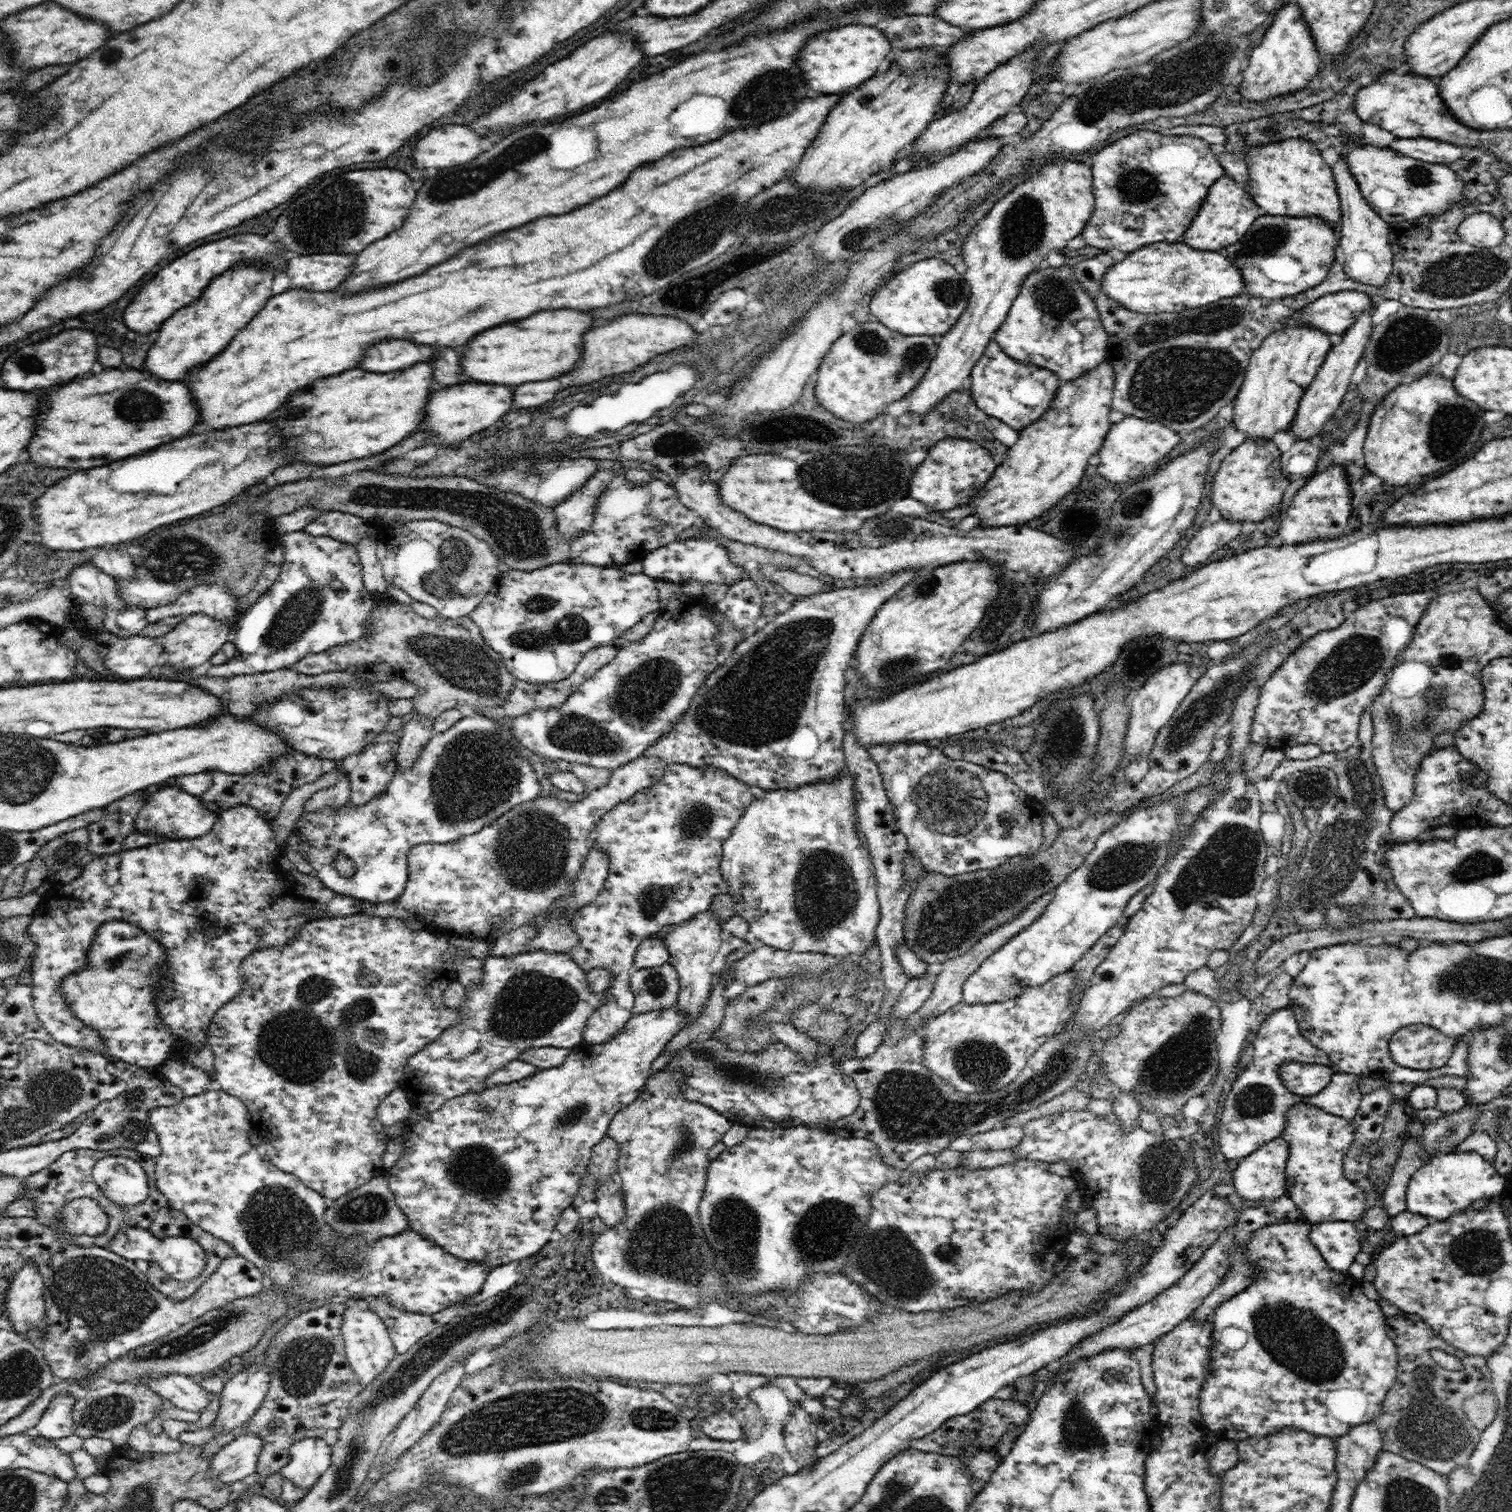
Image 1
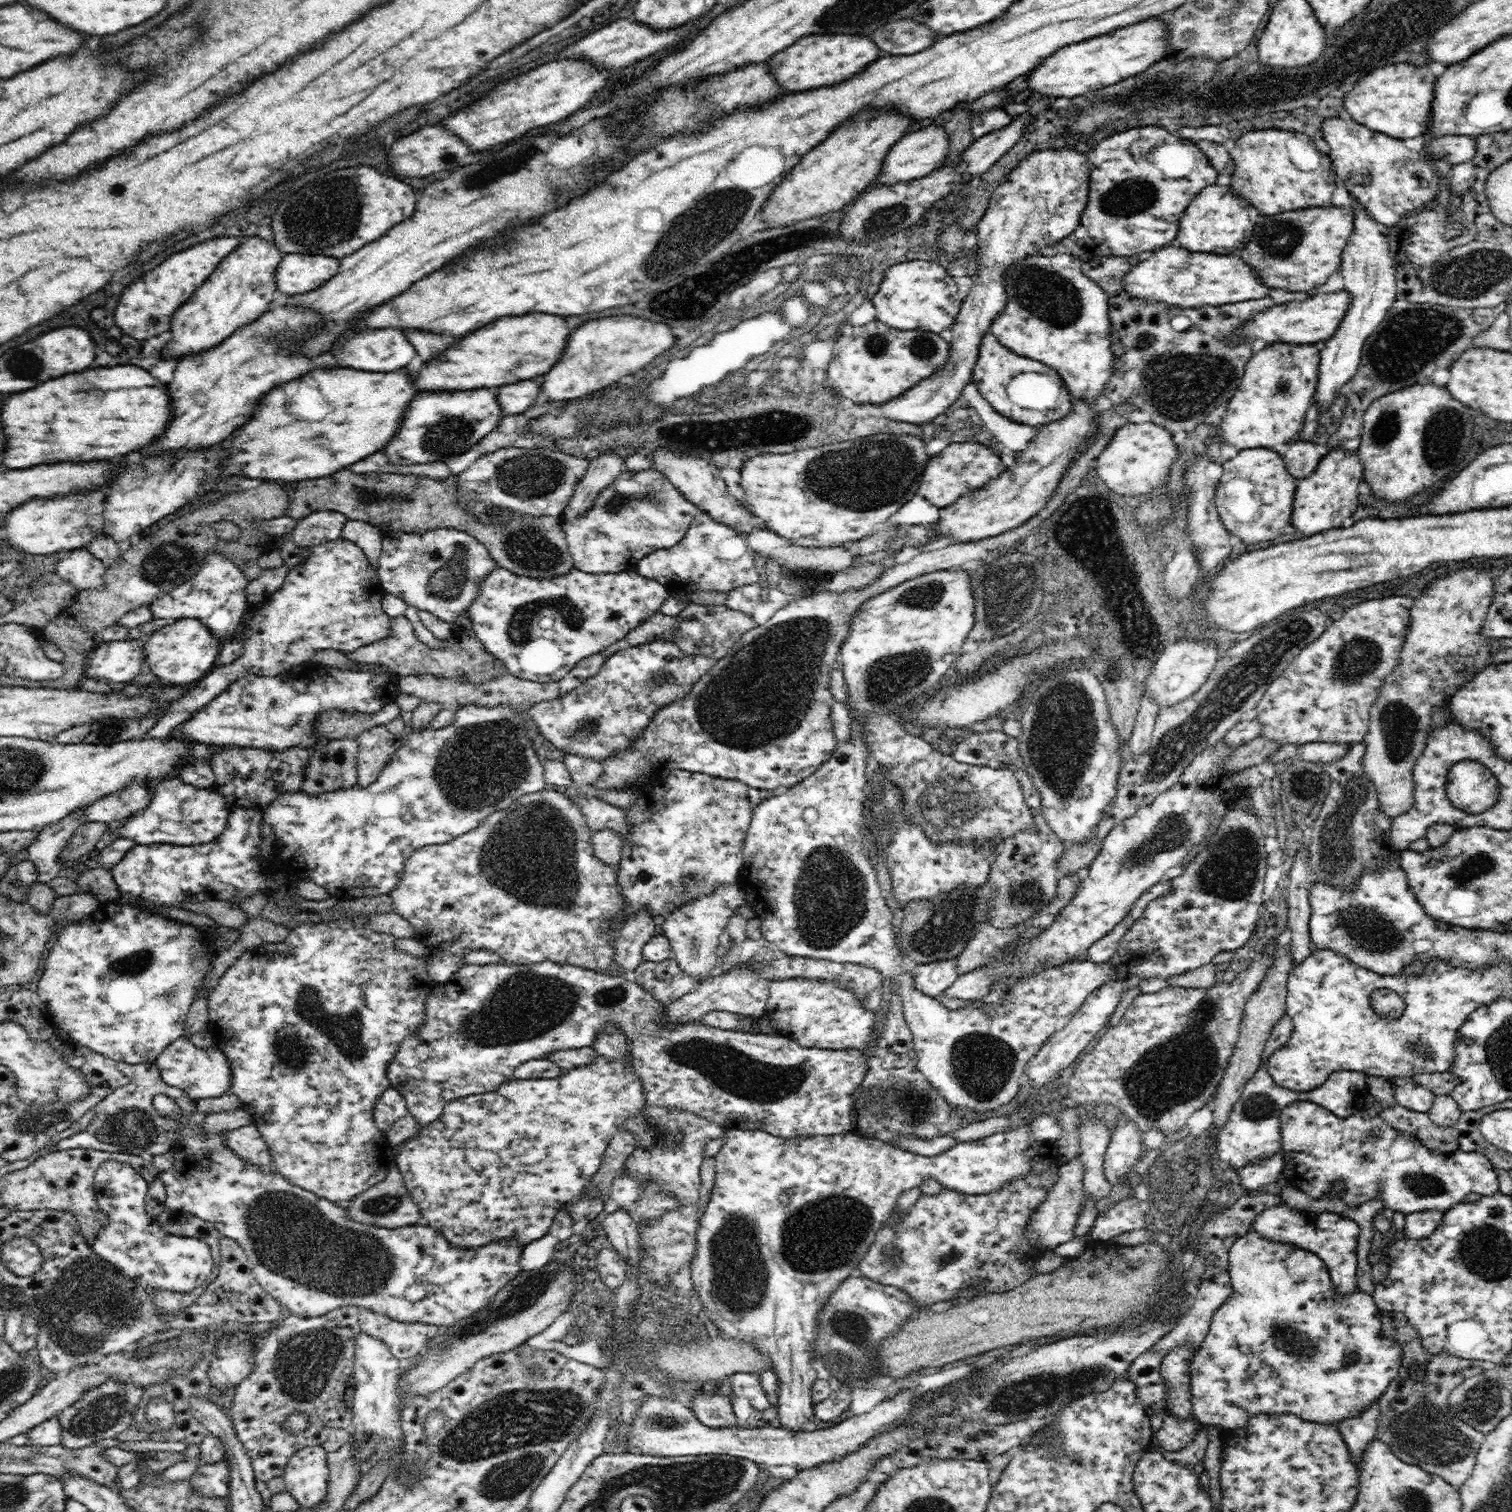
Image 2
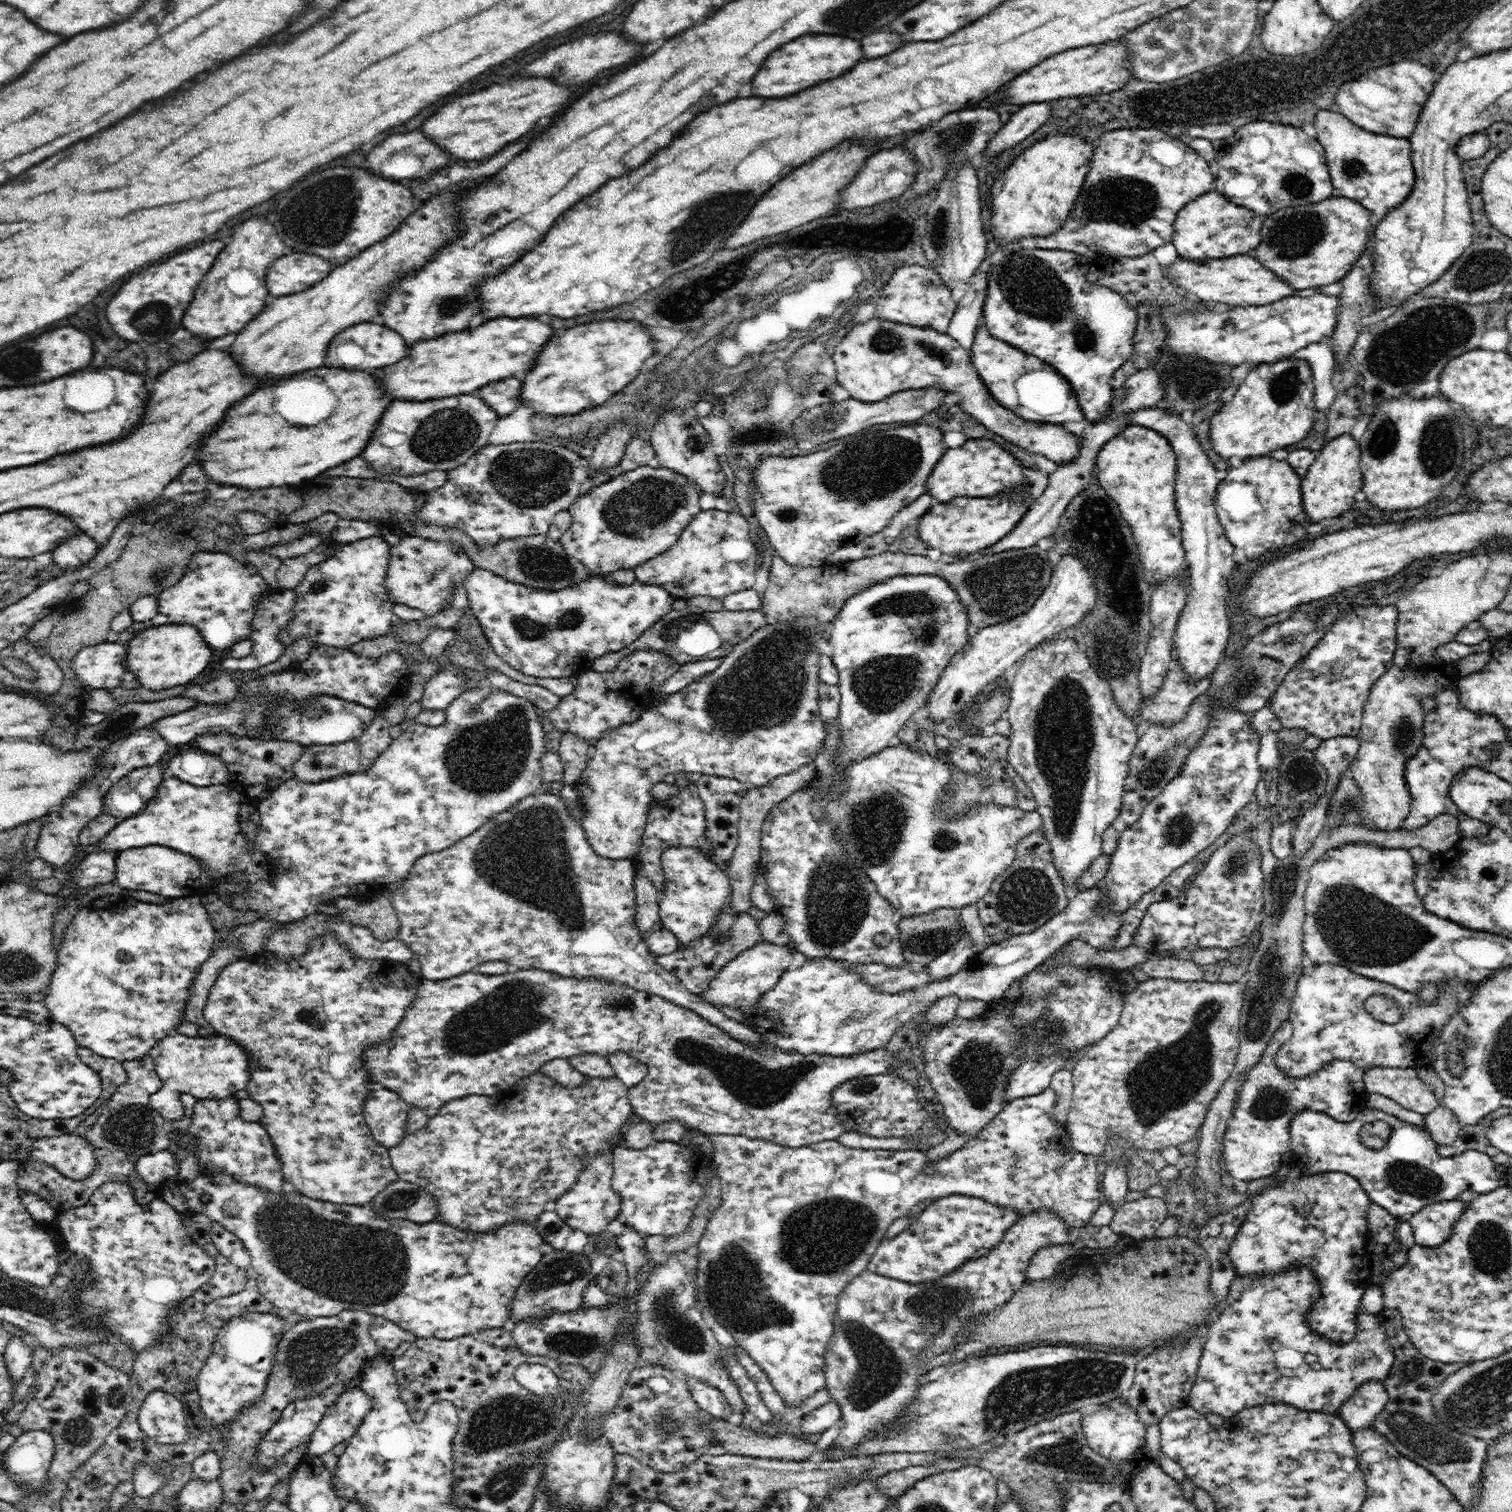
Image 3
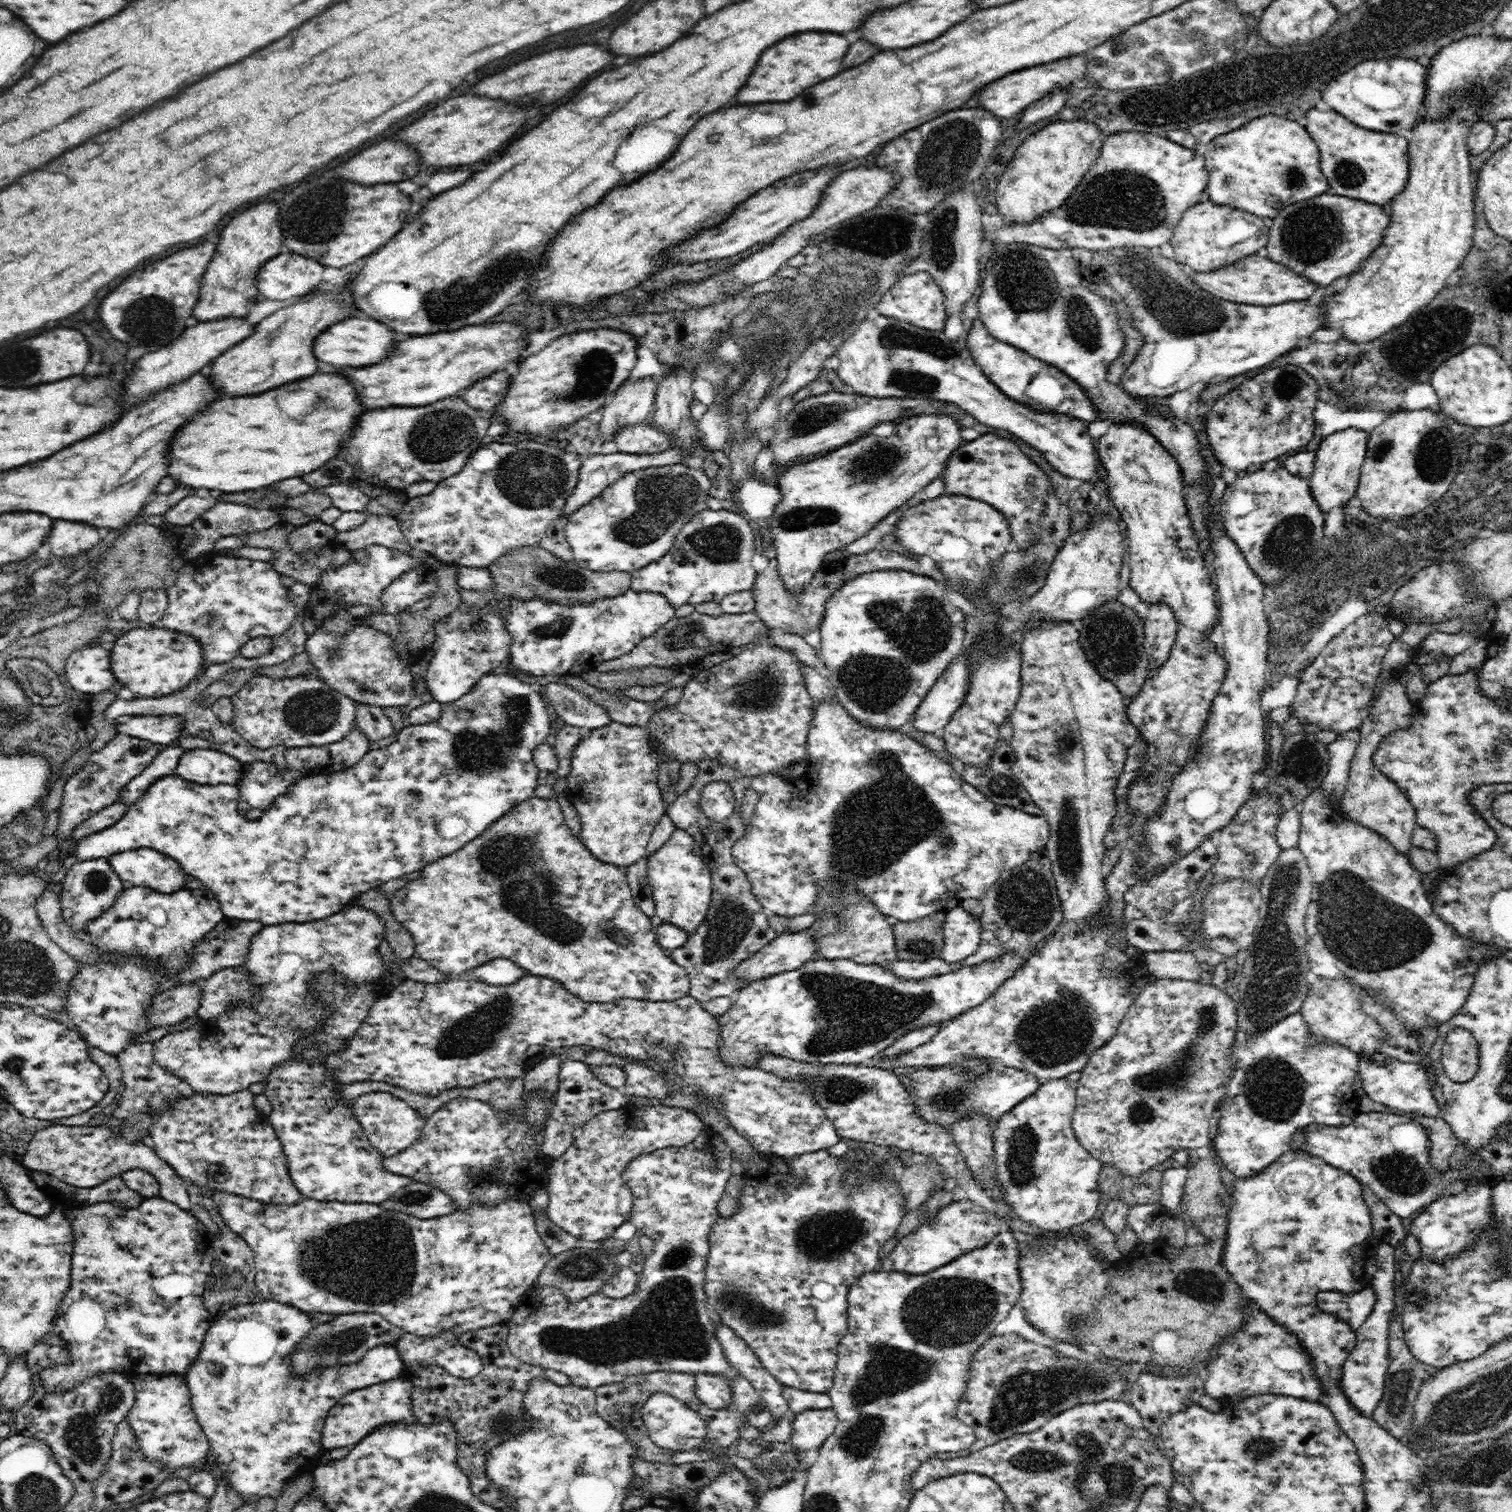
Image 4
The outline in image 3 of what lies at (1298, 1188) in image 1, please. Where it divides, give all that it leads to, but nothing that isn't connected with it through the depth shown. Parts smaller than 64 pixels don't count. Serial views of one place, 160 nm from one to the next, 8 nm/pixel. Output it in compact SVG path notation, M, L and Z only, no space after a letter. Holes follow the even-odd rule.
M1367 1106L1355 1120L1344 1123L1336 1121L1324 1112L1306 1109L1297 1113L1289 1125L1289 1146L1294 1154L1288 1163L1300 1167L1304 1175L1334 1171L1352 1175L1360 1182L1370 1201L1385 1208L1395 1217L1416 1214L1428 1204L1455 1199L1464 1190L1481 1195L1507 1184L1506 1177L1496 1170L1493 1160L1485 1152L1470 1149L1456 1156L1440 1156L1434 1139L1425 1128L1403 1122L1381 1110Z

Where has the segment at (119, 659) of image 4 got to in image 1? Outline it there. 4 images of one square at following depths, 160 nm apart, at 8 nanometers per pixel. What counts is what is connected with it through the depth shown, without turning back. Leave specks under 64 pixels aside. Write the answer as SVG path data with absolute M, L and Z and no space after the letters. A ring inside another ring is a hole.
M200 612L181 618L179 623L173 627L172 632L163 635L160 642L164 647L164 653L168 656L170 666L174 666L176 670L184 668L184 670L191 671L220 651L220 648L228 642L228 634L233 628L236 628L235 621L222 622Z

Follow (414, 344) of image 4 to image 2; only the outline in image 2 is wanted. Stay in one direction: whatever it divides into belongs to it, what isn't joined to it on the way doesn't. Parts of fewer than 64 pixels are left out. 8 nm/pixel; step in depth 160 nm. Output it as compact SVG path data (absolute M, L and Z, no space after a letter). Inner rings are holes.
M548 314L508 316L496 320L452 344L436 362L424 364L420 372L410 372L412 382L420 390L472 390L512 384L546 374L562 356L568 340L566 320Z

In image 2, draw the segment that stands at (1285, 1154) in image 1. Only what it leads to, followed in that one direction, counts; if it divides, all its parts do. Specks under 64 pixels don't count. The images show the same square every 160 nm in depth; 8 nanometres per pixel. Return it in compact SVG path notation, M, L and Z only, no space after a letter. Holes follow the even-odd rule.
M1276 1152L1268 1156L1266 1160L1263 1158L1254 1160L1236 1172L1241 1180L1241 1185L1248 1193L1254 1193L1264 1192L1266 1186L1276 1182L1282 1175L1283 1168L1284 1157L1281 1152Z

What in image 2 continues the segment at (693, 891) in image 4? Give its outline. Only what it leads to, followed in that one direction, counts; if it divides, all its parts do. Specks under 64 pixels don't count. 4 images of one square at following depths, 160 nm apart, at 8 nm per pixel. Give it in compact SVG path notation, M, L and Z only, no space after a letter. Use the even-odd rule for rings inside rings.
M724 883L717 884L713 893L699 899L687 900L687 904L670 911L660 923L664 935L672 945L672 956L676 959L678 970L684 971L686 975L697 978L701 982L708 980L710 971L716 964L719 936L727 928L734 910L744 905L746 905L746 895L737 883Z

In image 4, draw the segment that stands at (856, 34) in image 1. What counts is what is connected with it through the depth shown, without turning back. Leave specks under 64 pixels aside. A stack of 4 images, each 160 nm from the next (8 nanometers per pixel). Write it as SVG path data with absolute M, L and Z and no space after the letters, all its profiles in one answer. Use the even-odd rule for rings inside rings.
M802 32L796 36L788 36L786 40L780 40L780 44L774 44L760 56L756 68L750 74L748 84L740 88L736 100L738 104L760 104L768 100L786 102L802 88L810 86L812 82L818 84L838 74L842 70L842 60L846 52L848 52L848 42L838 34Z

